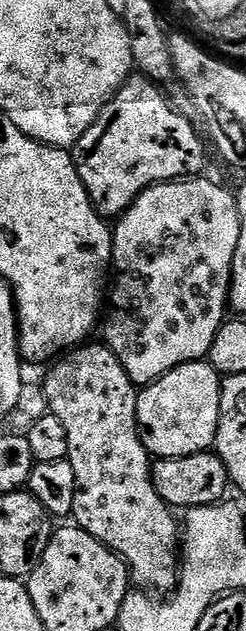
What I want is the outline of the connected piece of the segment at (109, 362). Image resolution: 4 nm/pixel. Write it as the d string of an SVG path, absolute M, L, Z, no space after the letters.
M82 344L58 357L48 367L49 375L43 381L45 399L49 402L48 413L59 416L67 431L68 460L71 468L75 468L72 521L98 538L109 550L116 550L128 566L132 581L140 589L146 592L172 592L179 585L179 518L174 507L164 502L159 492L155 492L151 455L141 442L137 425L138 387L133 385L108 346L89 345Z

